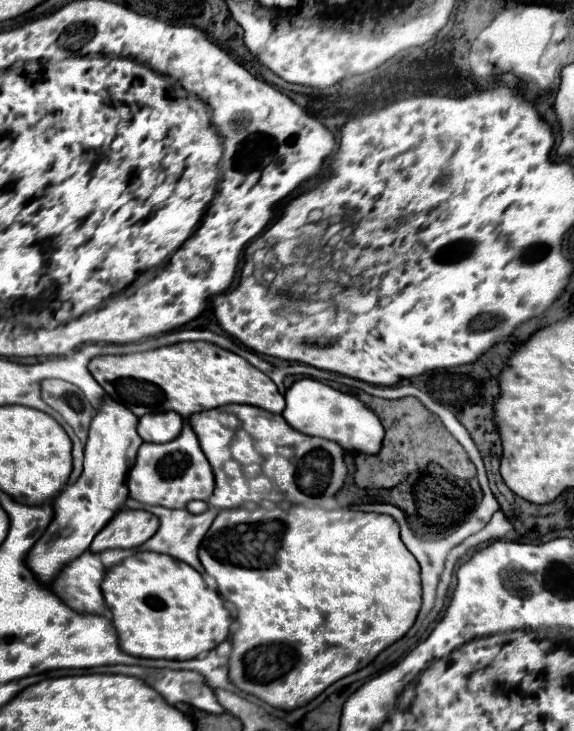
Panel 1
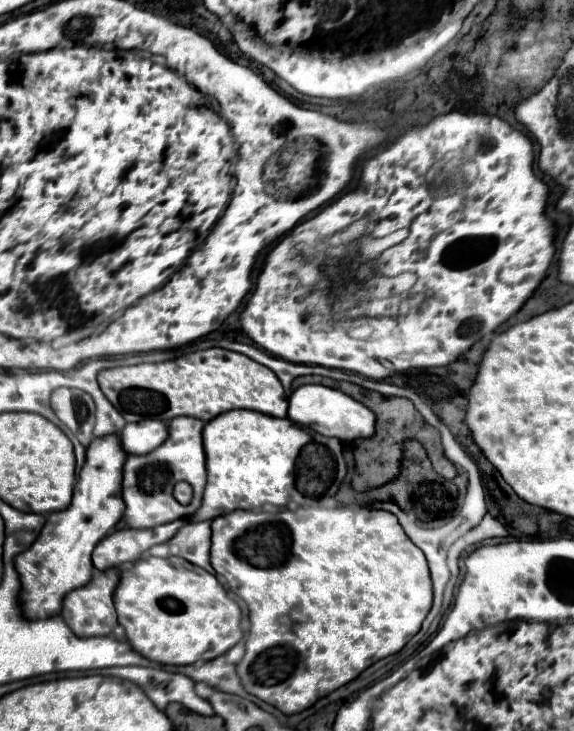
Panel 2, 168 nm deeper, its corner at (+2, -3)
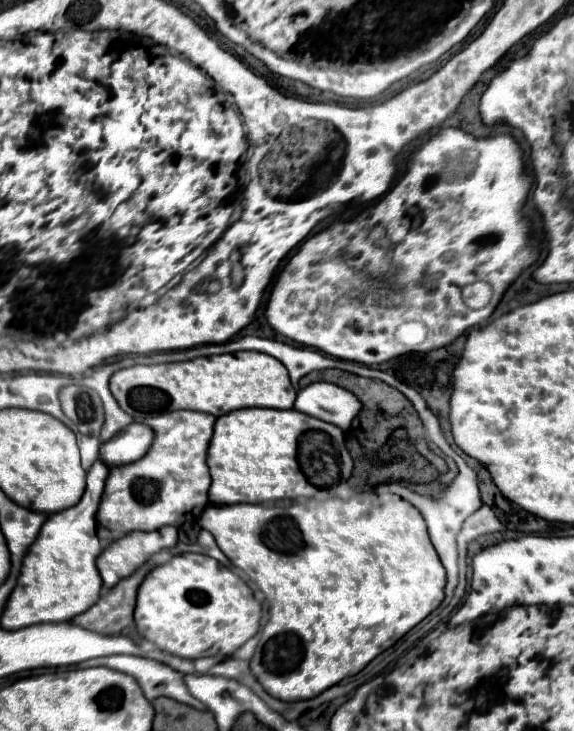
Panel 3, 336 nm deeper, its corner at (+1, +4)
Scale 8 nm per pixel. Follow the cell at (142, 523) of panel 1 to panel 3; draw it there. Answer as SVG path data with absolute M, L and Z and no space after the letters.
M163 526L155 532L129 532L111 542L97 558L99 574L107 588L135 572L151 554L161 548L171 548L177 542L177 528Z

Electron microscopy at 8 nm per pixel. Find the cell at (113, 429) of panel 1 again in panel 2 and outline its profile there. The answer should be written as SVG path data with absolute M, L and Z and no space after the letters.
M118 435L94 439L86 453L86 463L74 487L74 497L68 509L50 513L38 539L16 557L16 571L22 581L20 609L30 621L56 617L62 611L64 597L90 583L92 579L92 551L116 527L124 513L122 501L122 465L126 453L120 447Z

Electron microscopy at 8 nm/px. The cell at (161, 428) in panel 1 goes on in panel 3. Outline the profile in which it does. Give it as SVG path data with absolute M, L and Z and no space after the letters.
M131 422L123 432L115 434L109 442L101 446L99 456L107 466L129 464L147 454L153 444L155 432L143 422Z

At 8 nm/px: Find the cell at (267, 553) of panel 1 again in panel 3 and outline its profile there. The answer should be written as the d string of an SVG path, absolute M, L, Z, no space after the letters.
M369 492L349 500L309 498L287 508L207 506L199 524L215 536L217 546L231 560L230 569L251 588L261 602L261 612L269 614L249 666L259 684L283 702L313 698L343 678L355 676L443 600L445 568L429 542L427 526L417 508L391 492Z

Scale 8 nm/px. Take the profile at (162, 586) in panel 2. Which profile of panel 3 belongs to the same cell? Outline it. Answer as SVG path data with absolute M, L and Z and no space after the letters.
M183 552L145 576L137 590L133 618L137 632L159 650L195 660L217 654L231 656L257 634L261 614L261 602L237 574L209 556Z

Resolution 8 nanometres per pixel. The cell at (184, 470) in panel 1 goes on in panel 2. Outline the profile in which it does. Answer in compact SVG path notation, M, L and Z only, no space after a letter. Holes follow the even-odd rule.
M176 417L168 421L168 439L148 455L130 455L122 471L122 499L124 499L124 523L130 529L152 529L164 523L172 523L182 517L194 515L202 503L206 487L206 455L202 445L204 421L194 417ZM178 481L188 481L194 489L190 505L180 505L172 491Z

